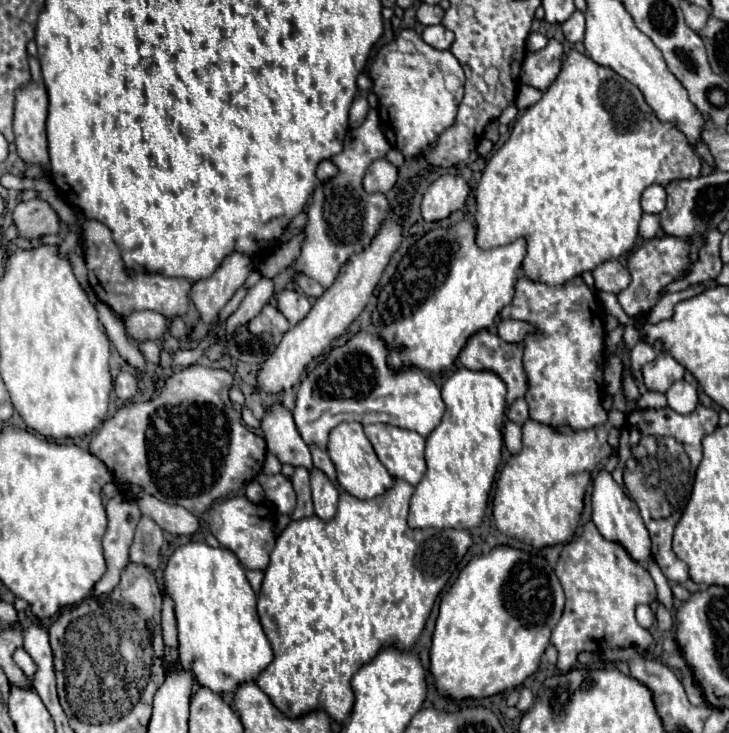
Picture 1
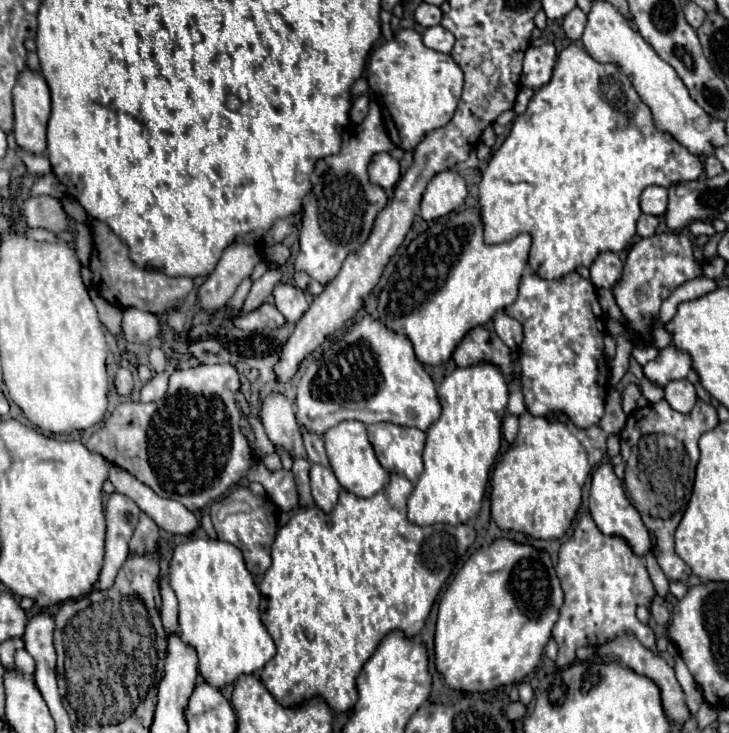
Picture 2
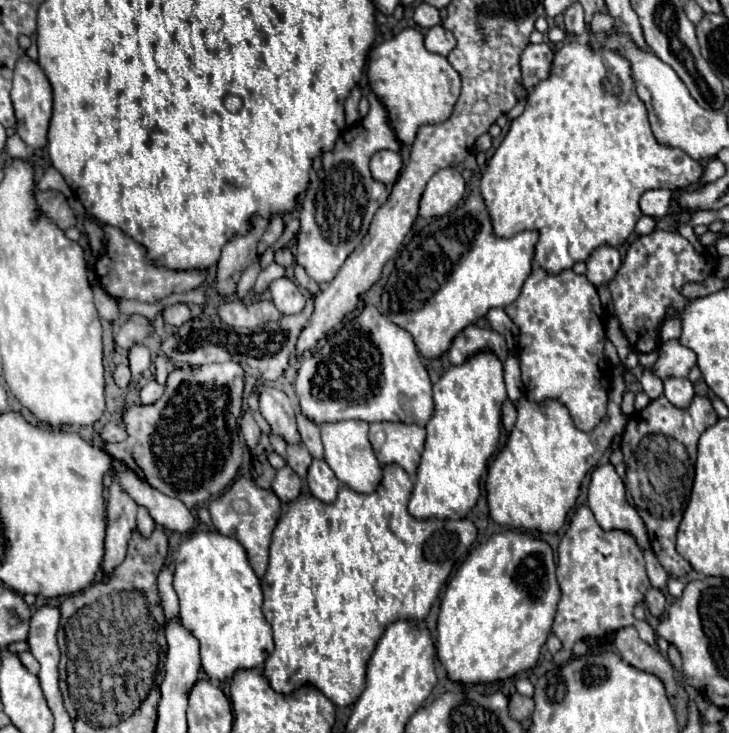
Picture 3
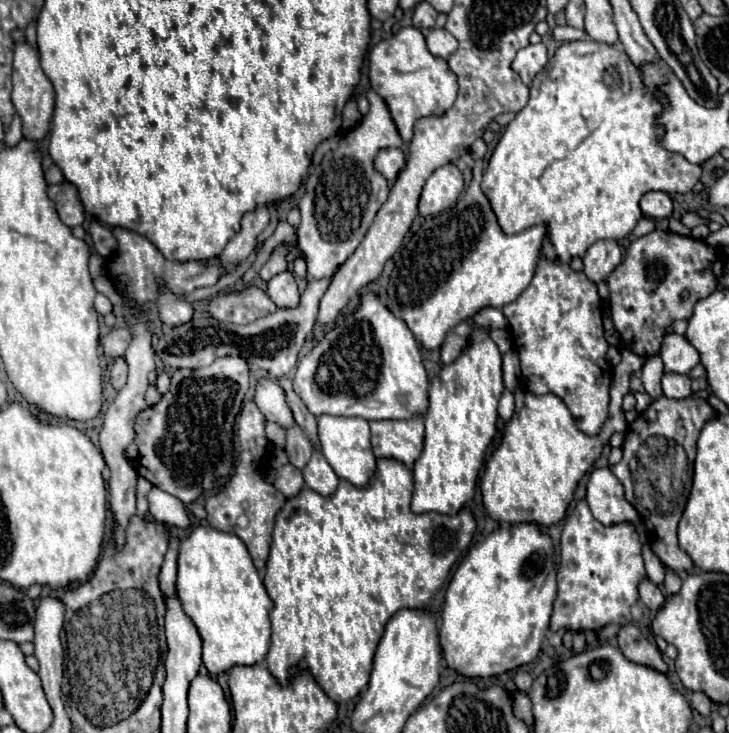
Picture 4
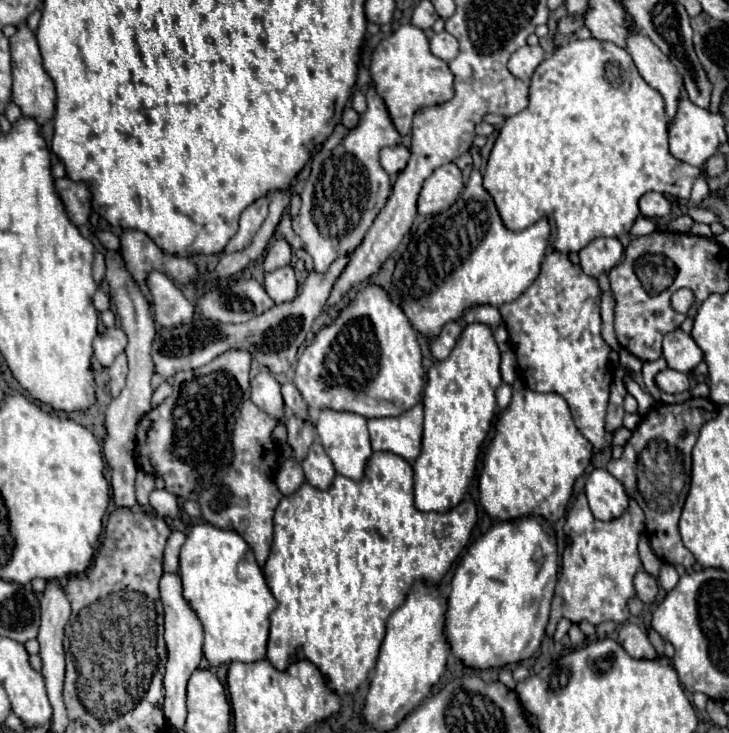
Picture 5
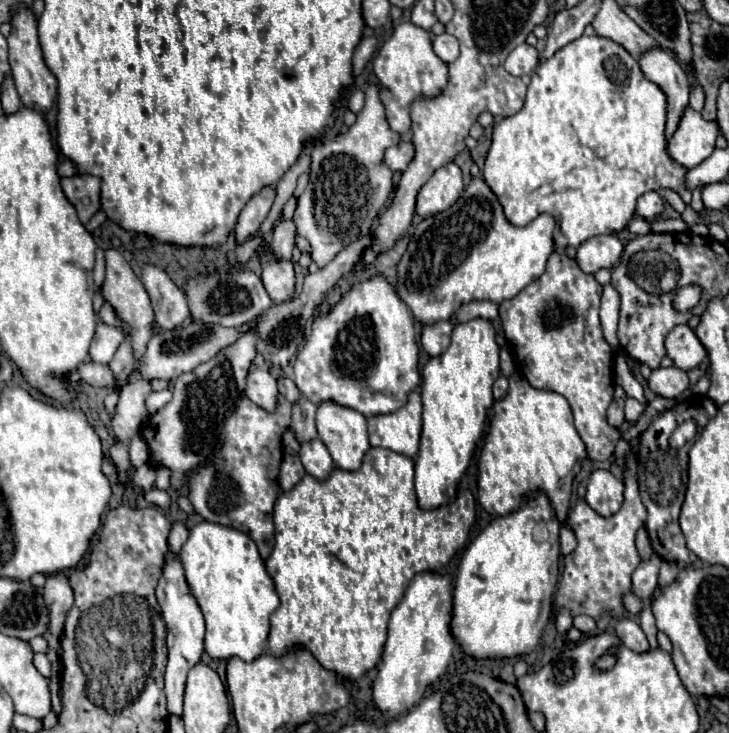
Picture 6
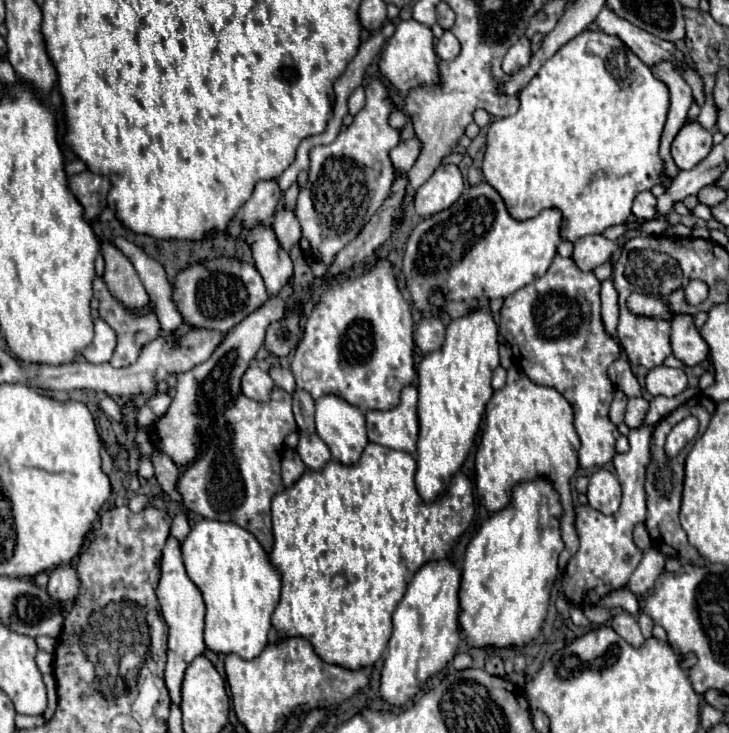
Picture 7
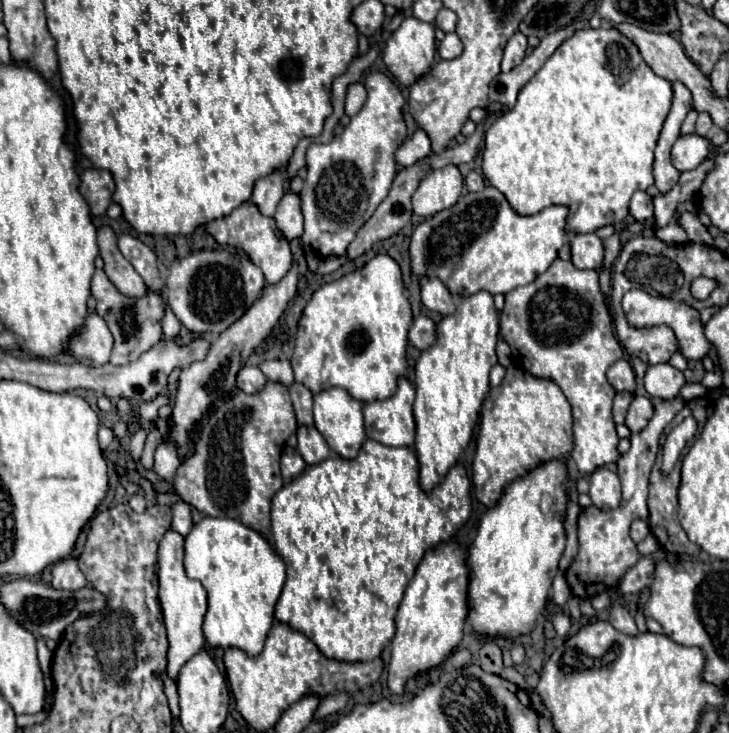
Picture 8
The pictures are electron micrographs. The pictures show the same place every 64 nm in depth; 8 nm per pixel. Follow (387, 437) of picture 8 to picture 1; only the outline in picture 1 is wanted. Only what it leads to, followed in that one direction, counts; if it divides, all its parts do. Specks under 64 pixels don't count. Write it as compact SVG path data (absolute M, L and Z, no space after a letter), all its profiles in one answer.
M370 424L364 426L368 440L372 442L380 462L386 470L400 480L416 486L424 472L424 440L418 432L402 430L390 424Z

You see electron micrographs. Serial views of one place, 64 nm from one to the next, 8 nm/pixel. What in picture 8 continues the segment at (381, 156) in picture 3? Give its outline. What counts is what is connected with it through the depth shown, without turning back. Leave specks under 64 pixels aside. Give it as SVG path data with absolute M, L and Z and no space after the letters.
M416 130L394 152L394 158L396 158L396 164L400 168L408 168L408 166L414 166L418 160L426 158L428 154L430 154L430 140L428 140L428 136L422 130Z

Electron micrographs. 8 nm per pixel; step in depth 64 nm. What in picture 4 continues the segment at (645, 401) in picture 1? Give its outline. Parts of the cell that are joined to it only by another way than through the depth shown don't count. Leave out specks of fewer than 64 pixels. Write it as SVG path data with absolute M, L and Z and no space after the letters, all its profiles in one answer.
M658 356L654 358L648 358L642 366L642 384L644 384L644 390L652 396L652 398L659 398L663 395L662 391L662 360Z

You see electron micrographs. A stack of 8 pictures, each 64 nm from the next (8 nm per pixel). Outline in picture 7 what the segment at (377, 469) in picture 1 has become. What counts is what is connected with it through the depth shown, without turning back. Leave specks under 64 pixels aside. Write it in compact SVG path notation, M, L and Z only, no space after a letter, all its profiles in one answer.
M322 396L320 400L316 400L316 432L330 448L332 458L338 460L340 464L356 464L356 460L360 460L364 448L368 446L364 412L358 410L356 406L340 400L338 396Z

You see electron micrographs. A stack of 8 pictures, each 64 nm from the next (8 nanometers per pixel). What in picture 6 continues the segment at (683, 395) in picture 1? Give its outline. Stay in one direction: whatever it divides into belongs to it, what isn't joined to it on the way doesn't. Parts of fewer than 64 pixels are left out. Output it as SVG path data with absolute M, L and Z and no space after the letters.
M656 368L648 384L656 394L664 398L676 398L688 388L688 376L680 368Z

